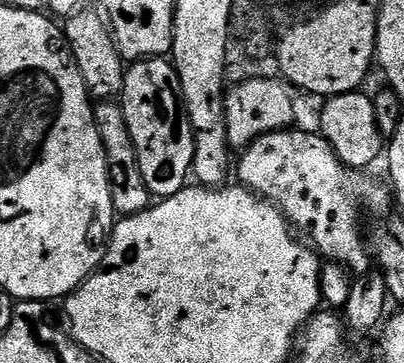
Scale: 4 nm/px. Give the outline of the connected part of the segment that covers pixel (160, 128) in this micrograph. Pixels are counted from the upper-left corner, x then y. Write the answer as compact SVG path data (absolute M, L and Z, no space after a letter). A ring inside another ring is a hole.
M147 58L131 63L120 93L120 103L134 143L140 174L144 178L144 186L148 186L151 197L165 198L181 192L187 187L194 167L194 128L188 118L186 99L173 63L166 58Z

